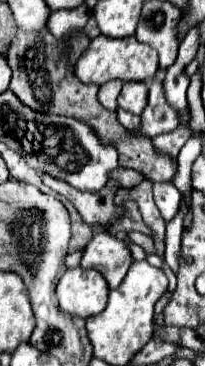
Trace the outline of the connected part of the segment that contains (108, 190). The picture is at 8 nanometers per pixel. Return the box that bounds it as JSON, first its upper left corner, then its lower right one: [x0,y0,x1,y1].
[41,175,123,229]

